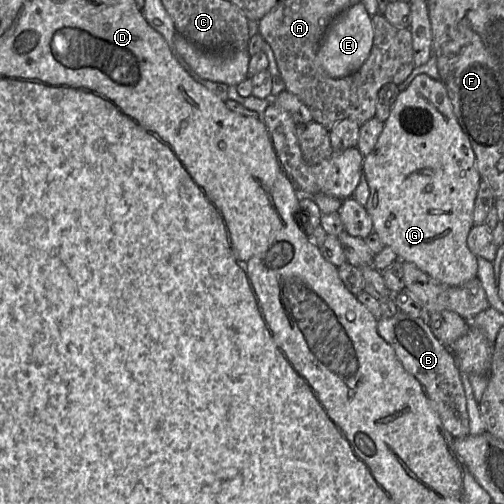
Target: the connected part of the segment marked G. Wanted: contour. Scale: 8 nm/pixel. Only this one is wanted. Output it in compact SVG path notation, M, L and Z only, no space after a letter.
M420 74L406 90L399 93L388 119L384 122L383 130L375 147L364 157L362 168L370 190L365 209L372 219L373 232L379 236L385 246L390 247L402 262L414 264L418 269L442 284L461 286L477 277L477 256L469 250L467 237L474 226L473 211L481 176L476 168L476 158L471 143L459 125L447 89L440 80L432 79L426 74Z

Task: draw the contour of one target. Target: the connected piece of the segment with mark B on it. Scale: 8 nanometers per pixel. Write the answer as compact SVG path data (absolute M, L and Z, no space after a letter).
M398 311L389 318L377 321L378 334L394 349L398 360L405 370L413 375L437 411L444 428L454 438L469 435L469 415L461 374L451 351L433 334L426 315L412 317Z

